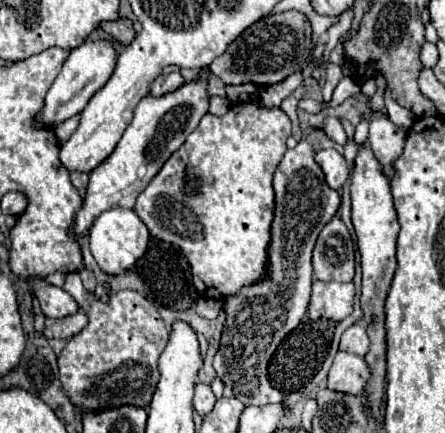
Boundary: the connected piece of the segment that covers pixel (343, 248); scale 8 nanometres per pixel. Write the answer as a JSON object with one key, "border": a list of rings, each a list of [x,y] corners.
{"border":[[[338,215],[324,225],[312,253],[312,265],[320,281],[352,281],[354,243]]]}

